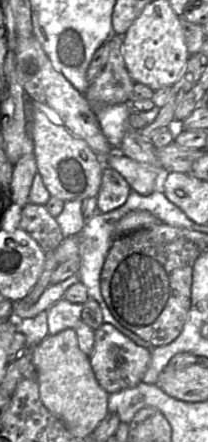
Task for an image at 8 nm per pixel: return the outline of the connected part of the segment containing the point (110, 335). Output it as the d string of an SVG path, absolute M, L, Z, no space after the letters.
M103 322L94 331L94 346L89 361L98 383L108 394L135 387L142 382L150 359L148 349L138 346L112 325Z

